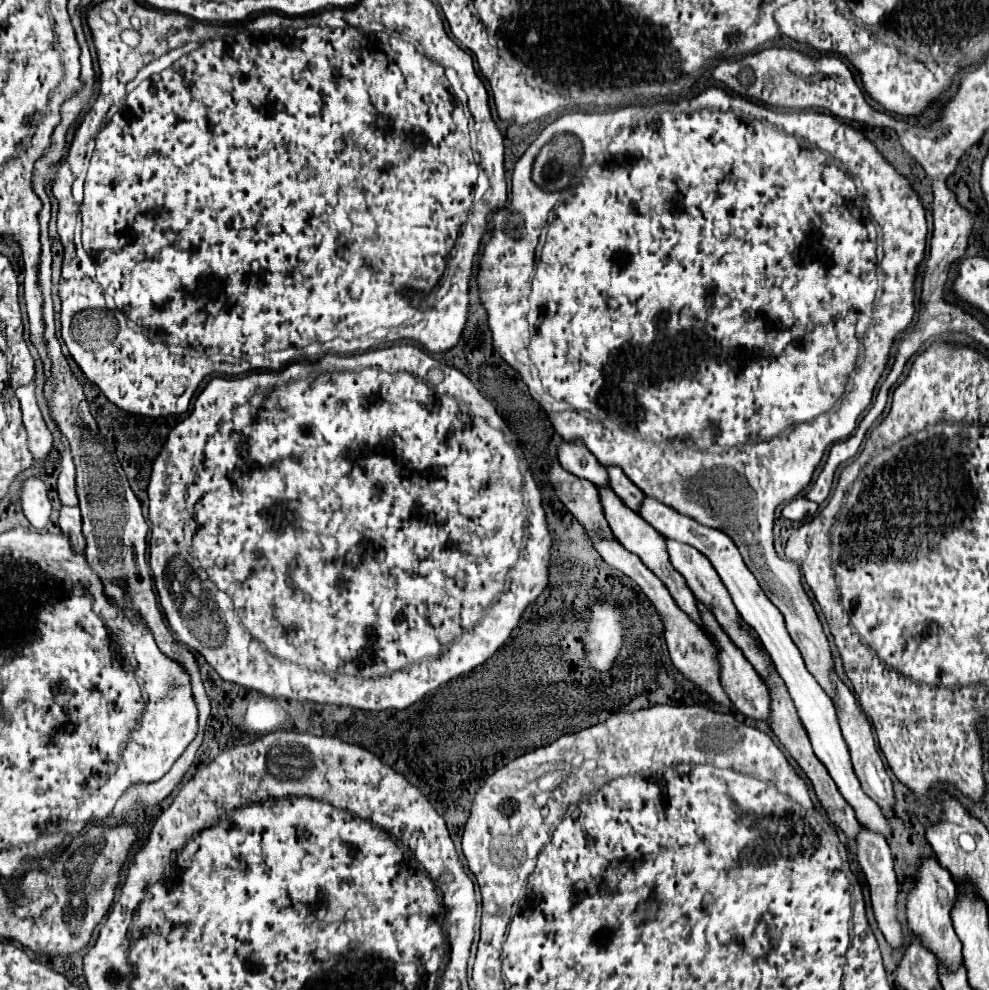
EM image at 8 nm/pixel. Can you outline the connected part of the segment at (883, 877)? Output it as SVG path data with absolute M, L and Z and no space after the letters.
M860 825L858 837L856 837L856 847L858 847L858 863L868 879L868 885L870 885L872 907L874 907L878 927L892 947L900 947L904 943L904 937L902 937L902 929L896 919L896 907L894 907L896 895L898 895L898 881L896 881L896 873L894 873L890 847L882 835L876 835L876 831L868 831L868 827L864 827L864 825Z

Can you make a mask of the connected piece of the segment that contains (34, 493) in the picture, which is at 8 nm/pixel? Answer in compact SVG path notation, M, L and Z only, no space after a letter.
M30 477L20 487L20 503L26 519L36 529L44 529L50 519L50 501L46 495L46 485L38 477Z

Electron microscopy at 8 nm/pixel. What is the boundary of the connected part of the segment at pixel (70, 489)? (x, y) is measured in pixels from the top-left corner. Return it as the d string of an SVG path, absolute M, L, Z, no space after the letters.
M60 435L62 441L62 451L60 451L60 475L58 475L58 495L62 505L78 505L78 497L76 497L76 489L74 489L74 461L72 461L72 453L68 449L68 443L64 439L64 435Z

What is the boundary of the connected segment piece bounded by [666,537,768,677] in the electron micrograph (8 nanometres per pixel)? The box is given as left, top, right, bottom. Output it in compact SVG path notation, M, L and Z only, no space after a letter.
M666 537L666 549L668 549L668 555L670 555L672 567L686 579L686 583L688 583L688 587L692 589L692 593L696 595L696 599L702 601L702 603L706 603L706 605L712 609L712 613L716 615L716 619L718 619L718 623L722 625L722 629L724 629L724 631L728 633L728 637L742 649L744 657L754 665L754 669L758 671L758 675L766 677L766 675L768 675L768 667L766 667L764 651L762 651L756 643L752 643L752 637L750 637L744 629L740 629L740 625L738 625L738 611L736 611L736 607L734 607L734 603L732 603L726 587L724 587L724 583L720 581L716 569L712 567L712 563L710 563L698 549L690 547L690 545L684 545L684 543L678 543L678 541L674 541L674 539L668 539L668 537Z

